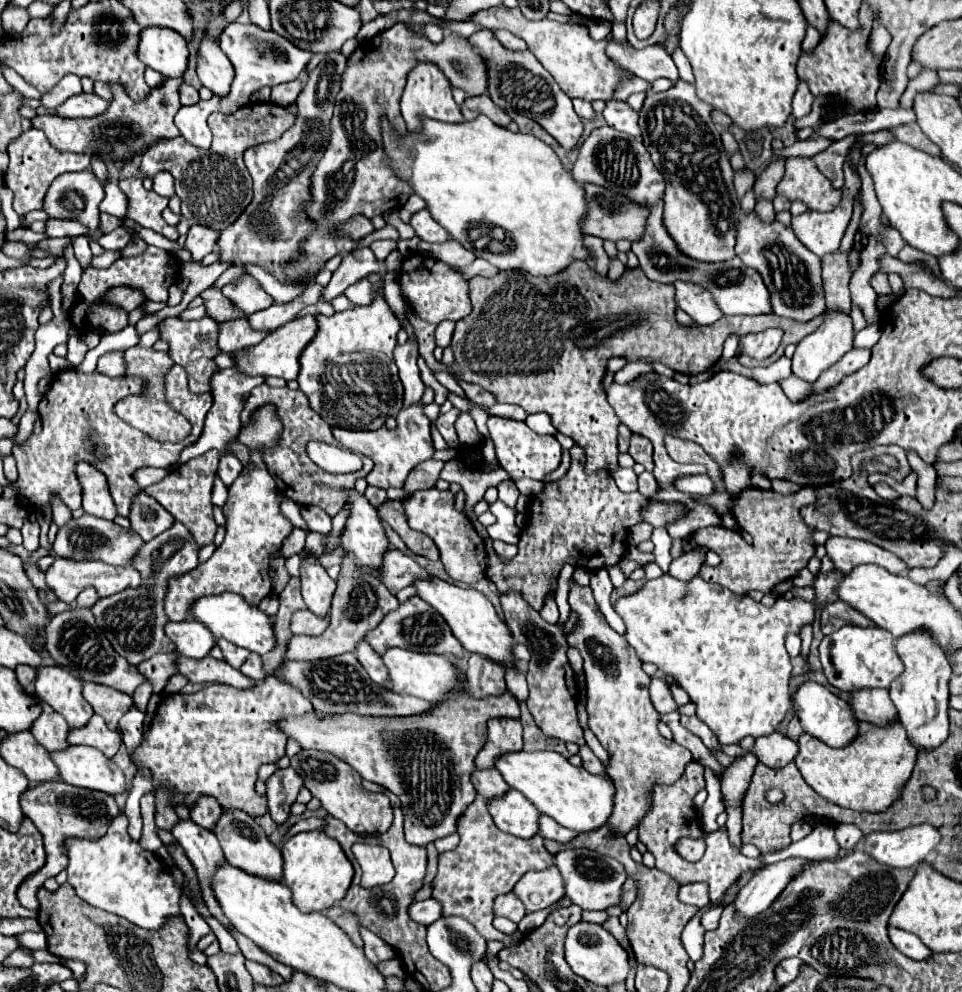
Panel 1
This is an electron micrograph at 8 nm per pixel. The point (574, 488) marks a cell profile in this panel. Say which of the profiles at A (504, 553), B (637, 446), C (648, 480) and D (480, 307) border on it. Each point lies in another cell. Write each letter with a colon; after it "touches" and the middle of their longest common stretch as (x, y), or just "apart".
A: touches (516, 555)
B: apart
C: touches (642, 495)
D: touches (586, 461)

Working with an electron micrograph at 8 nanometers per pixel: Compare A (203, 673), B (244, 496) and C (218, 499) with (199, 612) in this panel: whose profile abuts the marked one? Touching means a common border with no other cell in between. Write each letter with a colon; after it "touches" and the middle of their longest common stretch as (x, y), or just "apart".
A: apart
B: touches (221, 593)
C: apart

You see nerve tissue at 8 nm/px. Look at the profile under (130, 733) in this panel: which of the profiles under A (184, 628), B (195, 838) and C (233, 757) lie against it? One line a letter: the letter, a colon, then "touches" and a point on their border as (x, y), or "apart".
A: apart
B: apart
C: touches (141, 741)

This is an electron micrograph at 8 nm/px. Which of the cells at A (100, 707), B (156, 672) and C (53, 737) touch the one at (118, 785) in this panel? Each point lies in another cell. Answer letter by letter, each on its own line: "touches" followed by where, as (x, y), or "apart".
A: apart
B: apart
C: touches (61, 750)

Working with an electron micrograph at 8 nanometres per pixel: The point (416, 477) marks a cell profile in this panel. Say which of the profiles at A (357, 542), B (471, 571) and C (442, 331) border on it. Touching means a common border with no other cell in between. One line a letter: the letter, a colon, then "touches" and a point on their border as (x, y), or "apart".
A: apart
B: touches (421, 489)
C: apart

